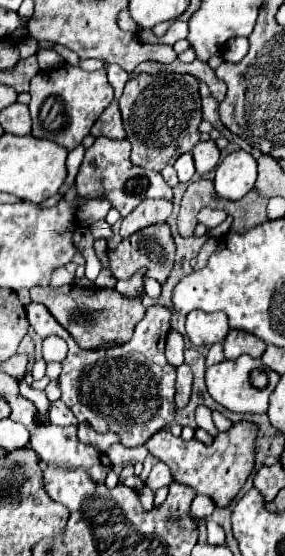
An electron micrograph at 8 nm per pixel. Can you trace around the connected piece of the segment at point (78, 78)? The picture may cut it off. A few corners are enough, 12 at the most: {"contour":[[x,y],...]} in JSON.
{"contour":[[107,73],[31,79],[33,137],[71,151],[113,101]]}

